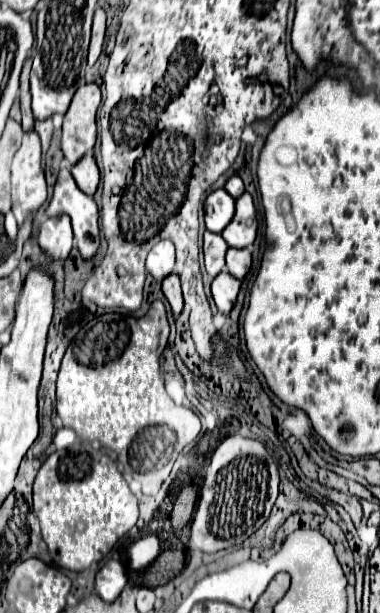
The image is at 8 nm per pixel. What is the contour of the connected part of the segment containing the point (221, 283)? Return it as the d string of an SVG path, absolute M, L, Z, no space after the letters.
M223 271L213 279L211 295L213 295L213 301L221 313L229 313L233 309L239 287L241 287L241 281L233 279L233 275L223 273Z

